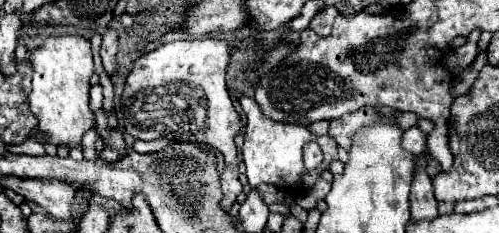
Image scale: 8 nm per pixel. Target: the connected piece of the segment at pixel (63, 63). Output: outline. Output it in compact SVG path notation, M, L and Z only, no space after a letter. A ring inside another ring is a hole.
M48 37L46 43L36 49L30 55L30 63L34 67L32 75L32 91L28 95L30 99L30 111L38 119L36 131L44 133L44 139L52 145L66 145L66 147L78 147L82 141L82 135L92 129L94 125L94 113L90 109L90 77L94 73L94 63L92 63L92 51L90 51L90 41L84 37Z

